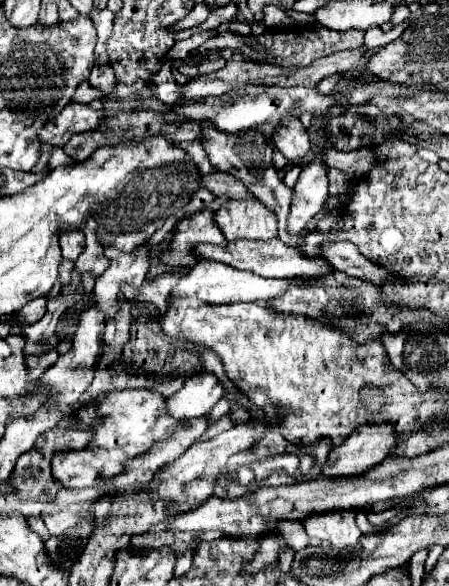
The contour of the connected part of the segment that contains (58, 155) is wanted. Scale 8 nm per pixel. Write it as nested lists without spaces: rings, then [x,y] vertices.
[[[43,143],[39,152],[40,154],[44,152],[51,153],[51,156],[49,156],[49,170],[55,170],[57,166],[69,166],[69,164],[75,164],[75,160],[73,160],[71,156],[67,156],[61,147]]]

